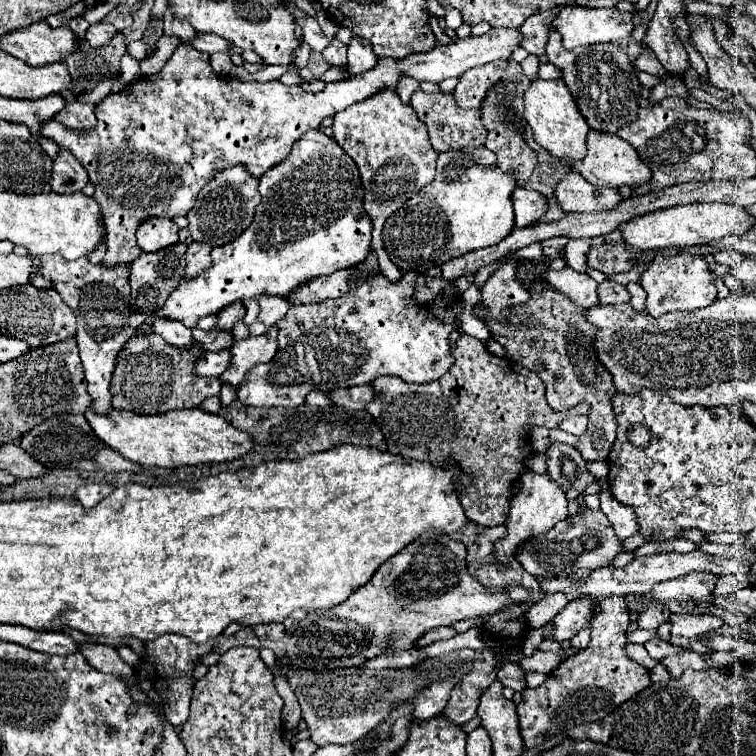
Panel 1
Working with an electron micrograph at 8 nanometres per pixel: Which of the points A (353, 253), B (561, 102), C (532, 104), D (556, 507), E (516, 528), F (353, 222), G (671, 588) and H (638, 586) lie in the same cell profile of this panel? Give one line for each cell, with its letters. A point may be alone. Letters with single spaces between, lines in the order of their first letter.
A F
B C
D E
G
H

